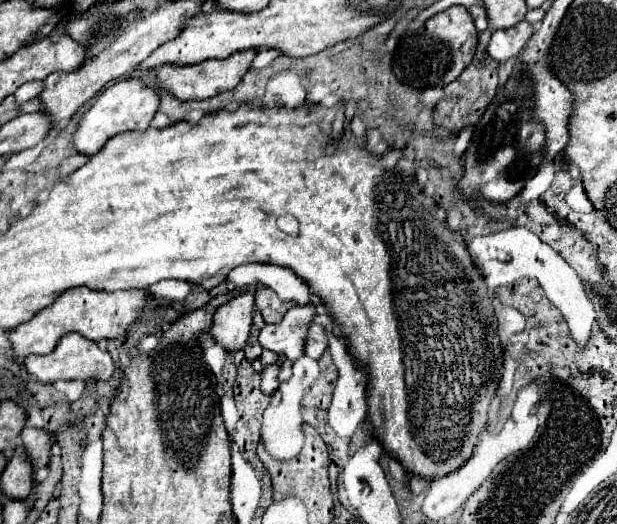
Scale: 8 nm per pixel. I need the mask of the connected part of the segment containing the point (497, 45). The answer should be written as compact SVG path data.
M520 21L516 27L510 27L510 29L494 31L488 43L488 55L494 61L504 63L506 59L518 55L518 51L524 47L524 43L530 39L532 33L534 33L534 27L526 21Z

